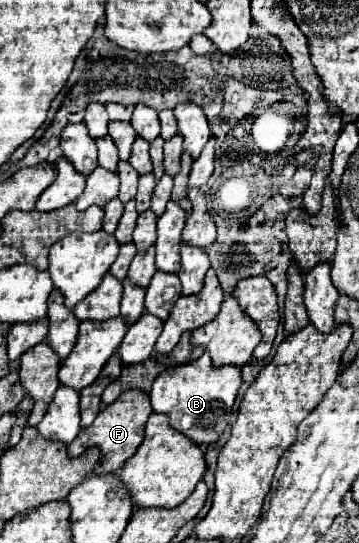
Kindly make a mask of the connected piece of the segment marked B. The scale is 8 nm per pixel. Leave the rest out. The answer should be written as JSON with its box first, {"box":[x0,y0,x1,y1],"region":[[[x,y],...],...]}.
{"box":[150,352,240,446],"region":[[[204,352],[200,358],[184,364],[182,368],[174,368],[174,372],[166,372],[166,376],[158,376],[158,380],[154,380],[150,390],[152,410],[166,414],[170,426],[182,432],[186,438],[194,440],[198,446],[210,446],[220,438],[228,424],[240,382],[240,368],[212,368],[210,356]]]}

